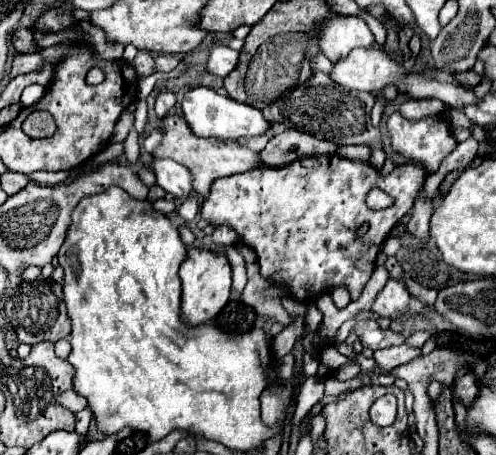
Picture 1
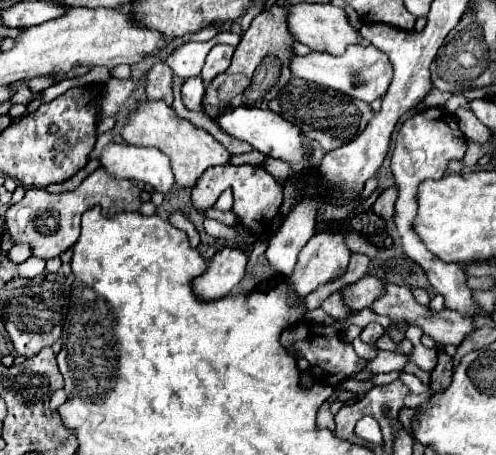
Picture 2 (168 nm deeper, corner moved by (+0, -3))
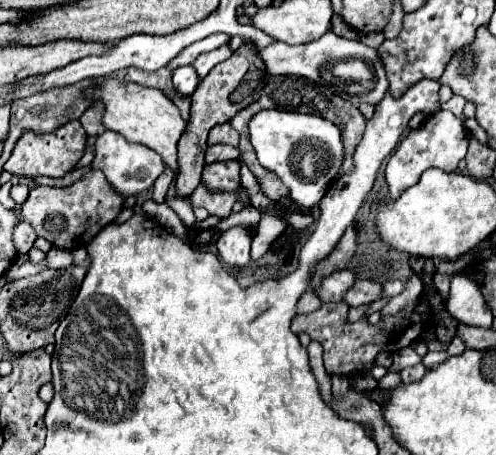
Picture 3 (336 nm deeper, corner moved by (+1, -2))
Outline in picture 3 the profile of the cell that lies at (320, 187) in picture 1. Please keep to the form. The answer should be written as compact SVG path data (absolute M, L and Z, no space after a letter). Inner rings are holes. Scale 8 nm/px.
M239 160L205 164L203 176L201 176L201 184L207 186L211 192L235 194L239 202L249 206L251 198L247 196L247 188L243 188L241 182L239 182L239 170L241 170L241 162Z

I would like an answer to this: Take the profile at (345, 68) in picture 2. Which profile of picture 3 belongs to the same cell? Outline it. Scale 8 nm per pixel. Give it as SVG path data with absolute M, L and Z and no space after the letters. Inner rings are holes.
M333 32L325 34L325 38L301 46L291 46L285 42L273 42L271 46L259 50L267 72L269 74L285 74L285 76L303 76L311 82L317 82L333 94L353 102L355 106L369 102L377 104L385 90L389 88L389 80L385 74L385 66L379 58L379 52L375 48L365 46L363 42L355 40L345 40Z

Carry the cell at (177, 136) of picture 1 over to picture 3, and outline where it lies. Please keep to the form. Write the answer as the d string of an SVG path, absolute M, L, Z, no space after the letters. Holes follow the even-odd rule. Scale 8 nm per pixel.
M107 80L99 84L99 88L91 94L95 100L103 100L105 104L105 116L103 124L109 130L115 130L123 134L129 142L145 144L147 148L155 150L163 162L177 174L177 142L187 126L187 122L181 118L177 106L155 88L145 88L141 84L133 82L121 82L121 80Z

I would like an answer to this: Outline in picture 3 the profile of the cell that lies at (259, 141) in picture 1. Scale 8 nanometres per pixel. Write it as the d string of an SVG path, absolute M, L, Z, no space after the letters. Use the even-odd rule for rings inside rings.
M219 124L209 130L207 146L215 144L227 144L227 146L237 146L239 144L239 134L229 126L229 124Z

